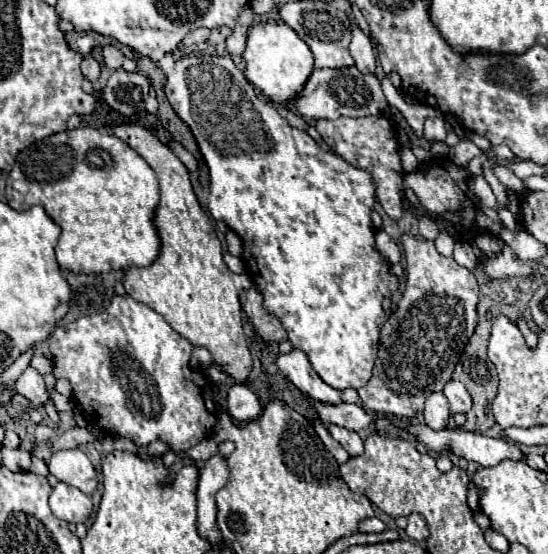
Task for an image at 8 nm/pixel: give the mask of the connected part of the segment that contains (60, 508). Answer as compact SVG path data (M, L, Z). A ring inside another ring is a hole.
M57 482L57 486L51 492L49 498L51 510L57 518L77 524L77 522L87 522L93 510L93 502L87 494L83 494L79 488L69 486L65 482Z

